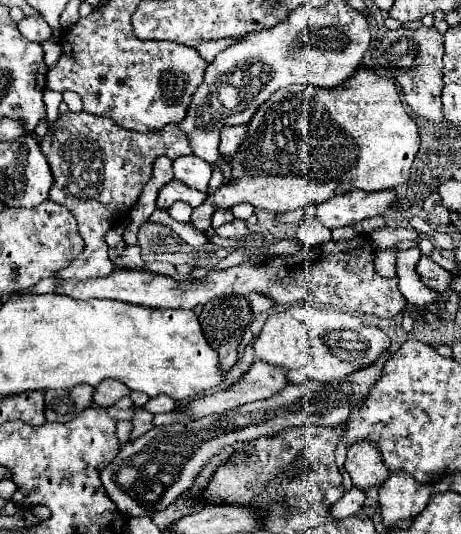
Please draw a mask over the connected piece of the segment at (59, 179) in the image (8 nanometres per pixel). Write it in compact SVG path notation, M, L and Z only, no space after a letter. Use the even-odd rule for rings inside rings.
M64 112L58 116L58 120L50 126L48 134L40 140L40 148L50 164L54 184L48 200L66 206L74 218L78 220L78 230L84 238L84 252L64 270L60 270L56 276L62 280L88 280L88 278L104 278L114 270L114 264L108 258L108 246L104 242L104 234L116 226L118 222L126 220L130 216L130 210L136 206L136 200L140 198L146 182L152 178L152 164L158 156L168 156L176 160L178 156L192 154L186 136L174 126L166 124L160 128L160 132L132 132L126 128L120 128L110 118L100 118L86 112Z

